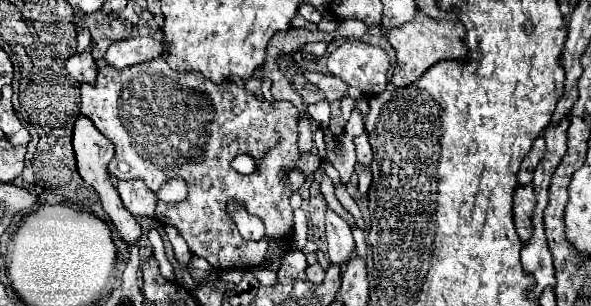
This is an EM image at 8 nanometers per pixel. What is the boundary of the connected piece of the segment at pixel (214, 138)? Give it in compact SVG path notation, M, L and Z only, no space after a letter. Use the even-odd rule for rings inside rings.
M163 57L153 59L151 63L141 63L139 67L131 67L131 69L127 69L127 71L115 71L113 67L101 67L95 85L81 85L81 113L87 115L87 117L93 121L93 125L115 145L115 157L113 157L111 163L109 163L109 173L111 173L111 177L125 179L125 181L129 181L129 179L141 179L151 191L159 191L159 187L161 187L167 179L171 179L171 177L183 177L183 179L187 181L187 189L189 189L187 199L181 201L181 203L175 203L175 205L159 201L157 207L155 207L153 221L155 221L157 225L173 225L173 227L181 233L181 237L185 239L185 243L189 245L191 253L197 255L197 257L207 259L209 265L211 265L213 269L219 269L219 271L223 271L223 269L249 269L249 267L261 265L261 261L263 261L263 257L265 257L265 253L267 253L267 239L287 237L287 233L293 229L293 209L291 209L291 205L289 205L291 189L287 187L287 179L281 179L281 177L279 177L279 171L281 171L283 167L287 167L287 169L301 169L305 175L311 175L311 173L315 173L315 171L321 167L321 159L315 157L315 155L303 155L303 157L299 157L299 151L297 151L297 109L295 109L289 101L283 101L283 103L267 103L267 101L261 101L261 99L249 95L249 93L247 93L241 85L237 85L237 83L225 83L225 85L219 89L219 87L215 87L213 83L207 83L207 79L203 79L201 75L175 75L175 73L171 71L171 67L167 67L167 61L165 61ZM241 153L251 155L253 159L259 161L259 173L241 175L241 173L237 173L237 171L231 167L231 161L233 161L237 155L241 155ZM229 201L239 201L239 203L243 203L245 209L247 209L247 213L259 217L259 219L265 223L265 239L261 239L261 241L247 241L247 239L243 239L243 237L239 235L239 231L237 231L237 227L235 227L235 221L233 221L231 215L227 213L227 203L229 203Z

